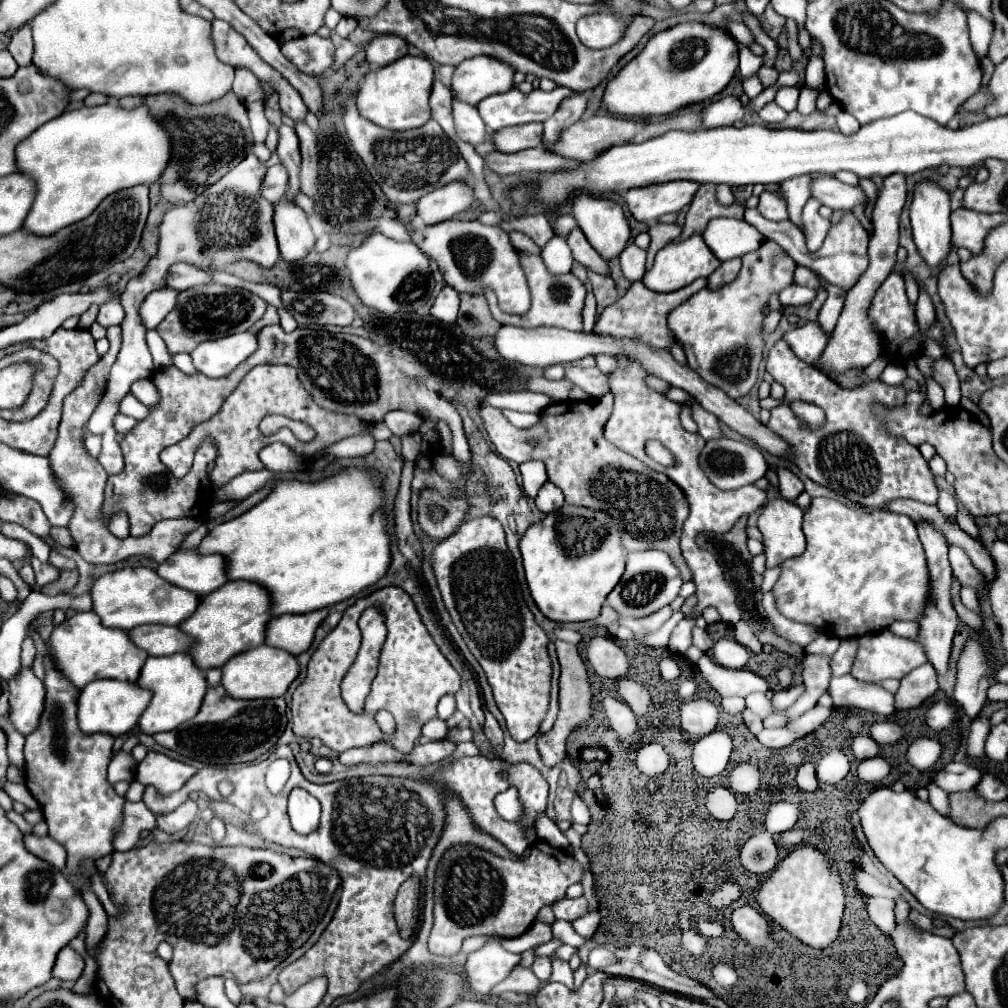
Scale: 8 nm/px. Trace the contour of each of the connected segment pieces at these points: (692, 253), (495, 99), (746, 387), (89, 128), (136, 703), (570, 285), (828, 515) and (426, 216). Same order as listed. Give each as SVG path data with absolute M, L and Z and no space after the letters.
M690 236L680 244L664 246L656 254L654 266L644 274L642 284L654 292L674 292L678 288L692 284L696 278L708 278L718 266L720 266L720 260L712 254L712 250L706 246L702 236Z
M556 86L552 92L534 90L524 96L518 88L512 88L504 94L492 94L478 104L478 112L484 124L496 132L506 126L544 122L544 118L552 116L558 104L570 96L572 90Z
M766 240L756 252L742 256L742 270L734 282L710 290L702 288L668 316L668 326L682 344L688 366L708 384L722 388L738 400L750 392L758 380L758 368L764 352L764 308L772 294L780 294L792 280L792 258L772 240Z
M102 104L68 110L34 130L16 146L16 170L30 176L36 184L36 198L22 228L34 236L52 236L58 230L88 218L106 196L136 184L156 182L164 164L168 164L168 136L164 136L164 128L148 116L148 108L124 110L116 104Z
M96 680L82 688L78 698L78 728L84 734L110 734L110 736L124 736L136 724L140 714L146 710L150 702L150 692L138 688L138 684L118 682L118 680Z
M520 254L520 260L522 260L522 268L526 270L528 286L530 286L530 292L532 292L532 308L530 308L530 312L526 312L522 316L512 316L512 314L502 314L502 310L498 308L498 302L488 302L492 316L504 326L518 326L518 328L558 326L558 328L566 328L566 330L572 330L572 332L584 330L582 328L582 308L584 308L586 288L582 286L582 282L572 274L564 274L544 288L544 262L542 262L542 258Z
M814 498L810 508L804 514L804 532L806 532L806 550L804 550L804 554L782 562L780 580L774 584L774 590L772 590L774 596L776 596L776 602L778 602L778 610L784 616L788 616L790 620L796 620L796 622L812 624L822 634L836 636L836 638L860 638L864 634L884 630L896 620L920 620L920 616L924 616L924 608L932 602L932 578L930 578L930 572L928 572L922 542L920 542L920 538L916 534L914 520L910 520L910 516L882 512L882 510L866 510L862 506L846 506L846 504L842 504L838 500L832 500L832 498Z
M452 182L444 188L438 188L418 202L416 214L424 224L440 224L450 220L454 214L466 210L474 200L474 190L468 182Z

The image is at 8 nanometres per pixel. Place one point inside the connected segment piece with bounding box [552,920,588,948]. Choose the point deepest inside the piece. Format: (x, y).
(563, 931)

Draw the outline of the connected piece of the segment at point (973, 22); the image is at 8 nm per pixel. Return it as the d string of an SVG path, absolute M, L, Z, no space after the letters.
M968 12L968 26L970 26L970 40L978 58L984 58L988 52L988 40L992 36L992 22L976 12Z

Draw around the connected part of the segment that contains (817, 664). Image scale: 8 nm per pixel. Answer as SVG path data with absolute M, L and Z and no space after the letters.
M806 656L804 658L804 694L796 700L796 704L788 710L788 718L796 718L806 710L814 708L818 698L828 690L830 682L830 658L826 656Z

